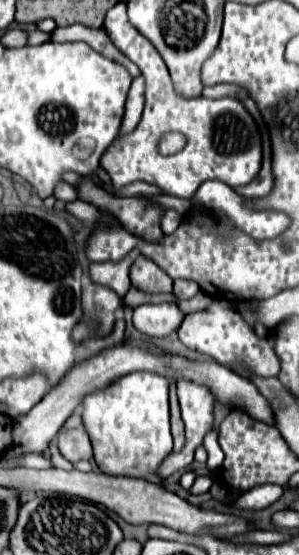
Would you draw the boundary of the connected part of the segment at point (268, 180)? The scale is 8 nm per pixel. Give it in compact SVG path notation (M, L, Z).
M266 140L264 142L264 158L262 158L262 168L260 168L260 174L254 178L254 182L250 182L248 186L242 186L242 188L234 188L238 194L244 194L248 198L262 198L266 196L272 186L274 186L274 176L272 176L272 170L270 170L270 152L268 148L270 142Z

